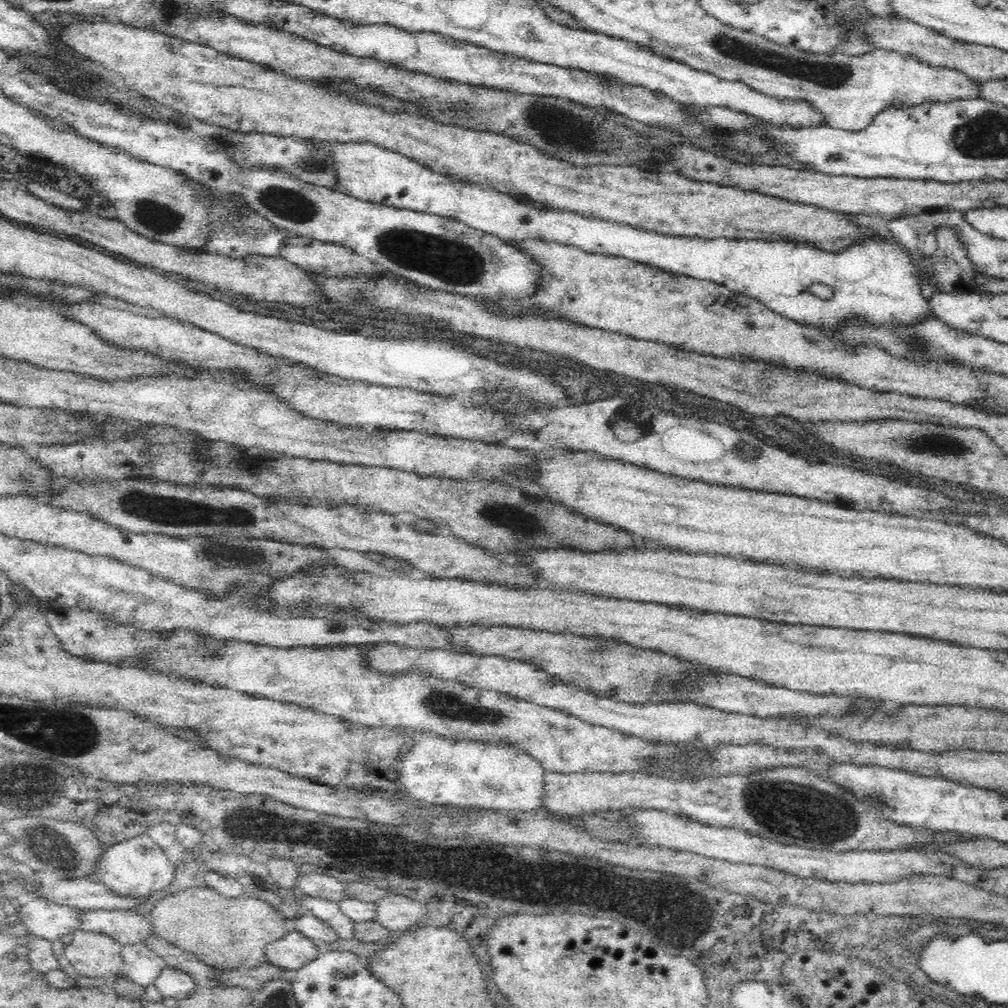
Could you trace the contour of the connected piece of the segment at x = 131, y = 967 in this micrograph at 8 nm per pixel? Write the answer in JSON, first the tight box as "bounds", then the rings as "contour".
{"bounds":[122,943,168,986],"contour":[[[146,943],[123,945],[124,967],[122,976],[142,986],[154,984],[168,963],[160,953],[154,952]]]}

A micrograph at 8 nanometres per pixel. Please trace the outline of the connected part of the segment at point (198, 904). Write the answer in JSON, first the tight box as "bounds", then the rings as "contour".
{"bounds":[148,886,287,968],"contour":[[[208,886],[182,889],[155,902],[148,917],[159,938],[194,953],[210,965],[250,968],[268,963],[266,946],[286,932],[287,918],[262,899],[229,897]]]}

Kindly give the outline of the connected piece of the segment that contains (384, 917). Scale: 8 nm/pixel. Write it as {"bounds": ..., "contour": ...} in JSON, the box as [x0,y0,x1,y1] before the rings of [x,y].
{"bounds":[376,896,428,934],"contour":[[[386,896],[376,903],[378,903],[376,920],[399,934],[407,932],[406,928],[414,928],[414,924],[422,922],[428,916],[428,906],[408,896]]]}

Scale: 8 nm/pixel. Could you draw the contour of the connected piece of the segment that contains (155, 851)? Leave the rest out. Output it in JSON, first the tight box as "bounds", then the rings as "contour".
{"bounds":[92,834,176,896],"contour":[[[147,834],[135,835],[126,842],[107,844],[104,858],[98,864],[98,872],[92,880],[102,881],[116,893],[132,896],[149,896],[158,890],[166,890],[176,878],[176,863],[168,859],[166,852]]]}

